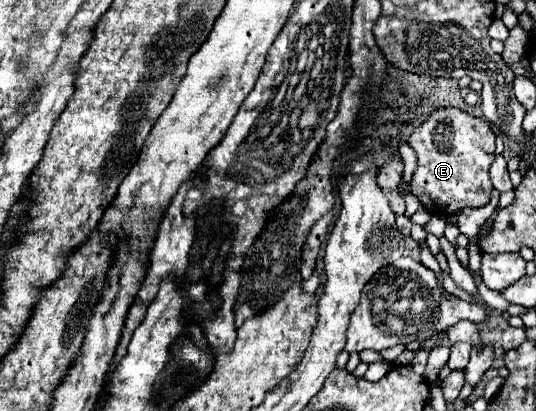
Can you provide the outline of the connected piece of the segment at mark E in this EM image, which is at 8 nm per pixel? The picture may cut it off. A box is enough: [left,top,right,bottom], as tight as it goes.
[409,108,495,216]

